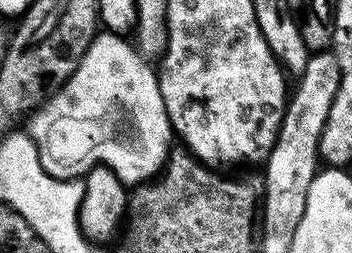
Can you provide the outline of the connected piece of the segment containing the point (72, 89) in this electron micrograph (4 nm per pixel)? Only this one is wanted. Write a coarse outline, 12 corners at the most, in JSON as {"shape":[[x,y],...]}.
{"shape":[[81,59],[31,114],[38,168],[150,182],[173,149],[147,77],[103,93]]}

